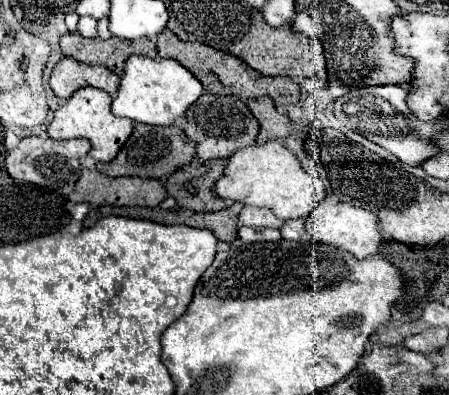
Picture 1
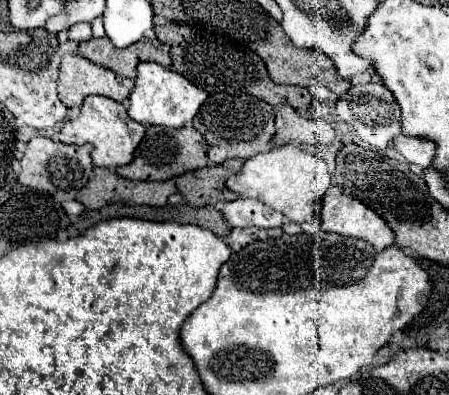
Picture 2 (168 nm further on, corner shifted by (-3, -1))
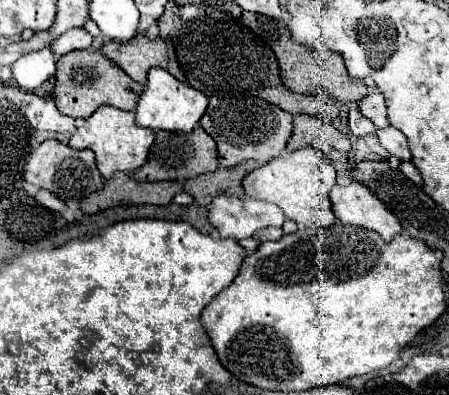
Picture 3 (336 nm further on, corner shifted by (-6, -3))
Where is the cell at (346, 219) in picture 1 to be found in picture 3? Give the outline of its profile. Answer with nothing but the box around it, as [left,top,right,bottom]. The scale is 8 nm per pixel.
[330,181,402,241]

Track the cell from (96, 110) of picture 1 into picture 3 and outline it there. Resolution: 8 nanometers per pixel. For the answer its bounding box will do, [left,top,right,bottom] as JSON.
[70,107,154,179]

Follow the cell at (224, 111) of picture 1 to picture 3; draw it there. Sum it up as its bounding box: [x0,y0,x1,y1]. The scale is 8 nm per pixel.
[200,95,292,167]

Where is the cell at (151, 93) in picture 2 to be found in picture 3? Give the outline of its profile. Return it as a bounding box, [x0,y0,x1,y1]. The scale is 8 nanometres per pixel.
[136,69,208,133]

